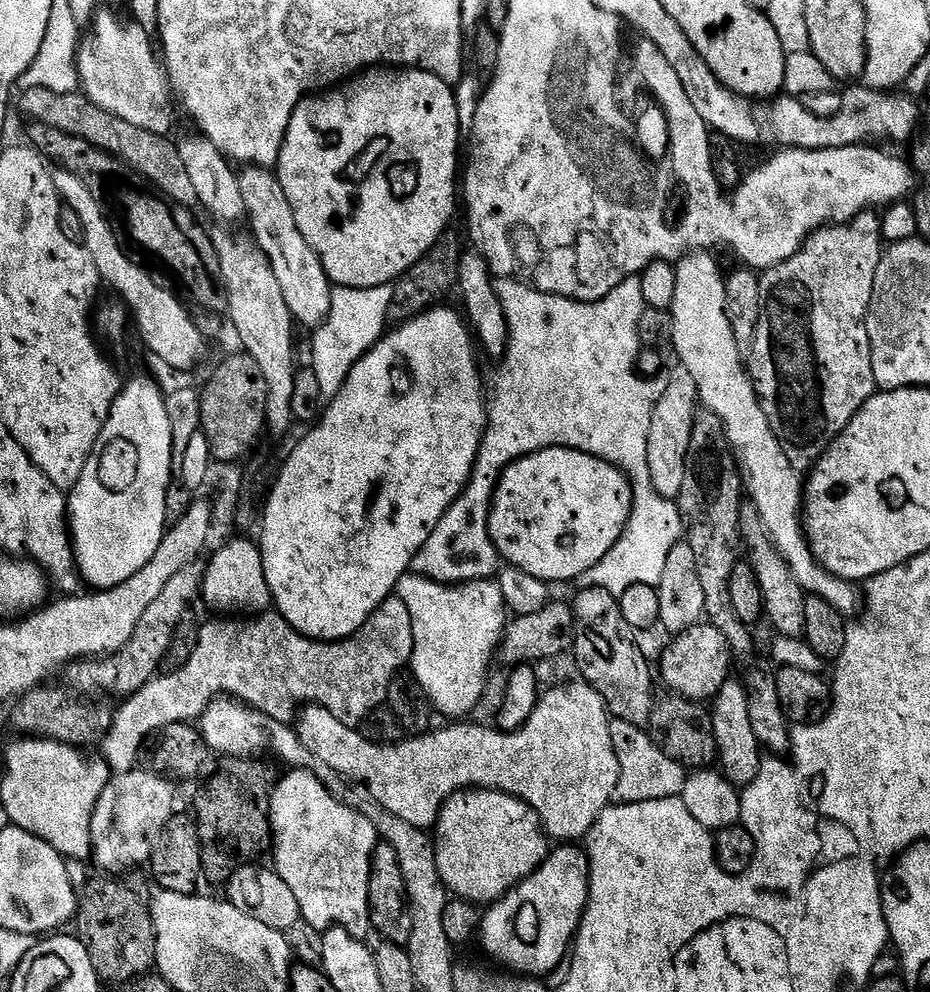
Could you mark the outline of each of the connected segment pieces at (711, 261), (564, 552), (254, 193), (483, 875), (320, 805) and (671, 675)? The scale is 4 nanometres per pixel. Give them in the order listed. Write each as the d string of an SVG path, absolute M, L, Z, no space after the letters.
M693 250L684 256L675 265L676 277L678 278L678 290L674 290L674 302L671 306L672 317L674 318L674 338L671 342L671 347L676 348L676 356L678 359L679 367L690 370L690 374L694 377L694 382L698 382L698 394L700 395L700 404L703 405L705 409L709 412L713 412L722 422L724 427L724 433L728 439L728 445L732 448L732 454L736 457L736 462L740 470L742 477L742 488L746 493L747 499L755 506L758 510L758 514L762 518L762 526L766 526L766 534L772 539L772 545L775 546L778 555L784 559L786 566L790 566L790 574L794 574L794 578L798 582L798 586L804 588L805 593L808 596L817 596L822 598L826 602L830 602L830 606L834 606L834 610L838 610L845 618L852 618L852 615L856 611L861 611L862 608L862 596L856 593L857 585L850 580L843 580L838 578L834 574L830 574L819 562L814 558L812 553L812 547L808 544L808 538L804 535L804 526L802 523L802 513L804 511L804 485L805 481L802 479L802 474L794 466L790 466L790 458L786 458L786 454L782 450L782 446L778 442L778 438L774 434L774 430L770 430L770 422L766 422L766 414L762 410L760 405L760 399L756 397L756 391L752 385L752 378L748 374L748 369L746 367L745 357L739 350L739 345L734 338L734 330L731 329L731 324L729 318L727 318L727 306L726 306L726 284L725 284L725 273L720 273L720 268L716 265L716 260L711 251L708 250Z
M543 448L540 452L516 460L500 476L500 481L496 483L492 508L488 511L490 514L490 538L494 542L499 559L501 561L506 560L504 562L507 562L511 567L520 568L526 574L545 582L553 582L552 580L572 580L572 582L576 582L579 581L582 574L586 574L586 570L598 566L598 562L602 562L602 558L606 558L606 554L610 554L614 542L618 542L622 530L628 525L631 509L632 484L624 477L622 470L618 470L613 464L602 458L579 452L573 448Z
M248 166L239 173L239 177L247 223L252 223L255 243L272 263L274 278L278 278L278 287L282 289L282 298L286 298L293 321L307 330L319 328L330 314L334 285L310 242L302 238L298 222L294 222L294 210L290 210L286 190L282 190L275 171L266 168Z
M470 788L455 792L446 800L434 825L434 843L438 874L445 888L455 899L468 900L477 906L491 905L511 888L517 888L527 876L538 870L538 866L542 866L550 851L550 837L536 811L517 796L495 792L493 788Z
M292 770L289 776L279 777L272 789L272 839L270 856L276 859L274 871L290 886L294 898L298 898L300 919L306 925L317 928L320 934L330 928L345 928L350 935L359 940L373 931L370 918L370 866L372 855L378 843L376 827L362 814L346 806L322 786L322 782L313 774L303 770Z
M696 622L685 632L680 632L664 648L658 664L658 676L664 679L669 693L684 696L688 700L697 702L711 702L722 690L722 686L729 680L728 672L734 665L734 657L722 630L707 622Z

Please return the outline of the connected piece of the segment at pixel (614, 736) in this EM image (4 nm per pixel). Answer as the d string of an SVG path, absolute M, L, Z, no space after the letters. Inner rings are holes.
M615 718L609 719L608 725L610 726L610 740L614 742L614 750L618 754L620 767L615 803L654 802L655 799L681 795L686 769L678 762L674 762L674 758L667 756L644 728Z

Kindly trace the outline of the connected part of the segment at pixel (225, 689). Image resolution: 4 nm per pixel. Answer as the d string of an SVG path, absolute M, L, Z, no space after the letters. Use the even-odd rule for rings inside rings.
M395 594L383 600L378 606L378 610L374 610L374 614L362 625L353 636L347 636L344 640L312 640L308 636L303 636L298 630L294 630L294 626L290 626L290 622L286 622L286 618L282 618L275 611L269 610L255 618L216 618L213 624L208 622L201 623L200 641L198 646L194 646L194 654L190 654L190 662L186 662L186 666L182 666L182 670L177 672L169 672L167 674L157 675L149 684L142 686L142 690L138 690L133 696L127 697L123 701L124 704L114 712L114 719L110 730L105 734L102 741L102 759L112 769L113 773L130 772L137 767L136 759L140 756L140 751L144 748L144 743L157 734L163 733L171 724L180 724L183 720L199 721L204 715L204 711L212 704L213 700L221 698L231 698L238 700L242 704L248 704L256 712L266 714L270 718L274 718L283 724L292 724L297 719L298 713L305 706L315 706L317 708L325 708L330 710L330 714L334 714L334 718L338 718L338 722L342 722L346 726L359 729L364 721L368 719L371 712L379 706L386 698L386 694L390 690L390 682L401 670L407 669L412 662L412 651L414 650L414 626L410 622L410 610L406 610L406 602L402 602Z

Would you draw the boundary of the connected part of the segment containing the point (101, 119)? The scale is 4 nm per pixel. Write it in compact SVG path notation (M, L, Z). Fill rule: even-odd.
M25 88L19 93L20 108L35 123L54 126L64 133L80 137L90 142L98 149L111 153L123 160L144 177L148 178L167 199L184 207L197 207L197 194L183 165L179 147L165 135L146 131L131 122L104 111L96 106L82 92L72 94L58 94L54 90L45 88Z

